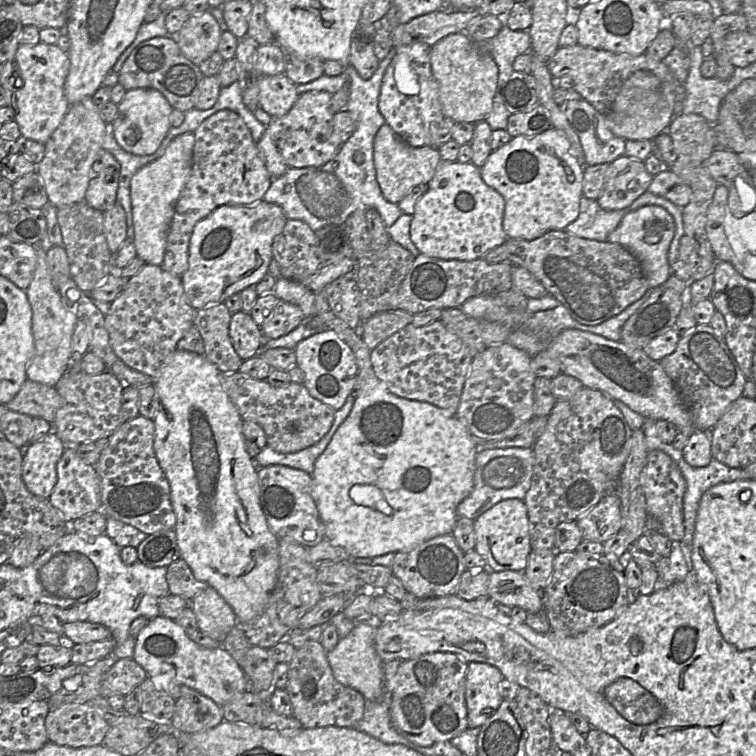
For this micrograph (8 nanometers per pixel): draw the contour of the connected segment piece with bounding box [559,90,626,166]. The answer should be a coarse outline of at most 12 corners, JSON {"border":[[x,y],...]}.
{"border":[[578,92],[559,107],[580,139],[586,165],[625,155],[626,140]]}

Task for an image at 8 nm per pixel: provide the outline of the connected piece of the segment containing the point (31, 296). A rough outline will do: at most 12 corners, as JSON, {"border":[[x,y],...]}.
{"border":[[47,251],[26,289],[34,356],[27,378],[55,386],[69,370],[78,318],[53,283]]}

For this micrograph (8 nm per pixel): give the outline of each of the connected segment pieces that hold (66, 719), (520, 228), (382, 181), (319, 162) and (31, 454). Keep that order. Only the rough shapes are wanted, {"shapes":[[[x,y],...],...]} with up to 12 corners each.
{"shapes":[[[88,702],[45,718],[48,741],[103,745],[110,724]],[[554,127],[480,168],[508,239],[563,231],[584,169]],[[387,124],[375,135],[377,182],[398,204],[428,184],[437,148],[411,147]],[[300,94],[266,128],[289,168],[319,167],[330,137],[332,94]],[[54,431],[30,444],[22,479],[49,499],[68,444]]]}

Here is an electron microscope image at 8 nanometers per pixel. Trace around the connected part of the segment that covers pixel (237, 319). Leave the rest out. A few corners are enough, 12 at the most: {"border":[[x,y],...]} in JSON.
{"border":[[232,314],[229,336],[243,361],[265,340],[251,315]]}

